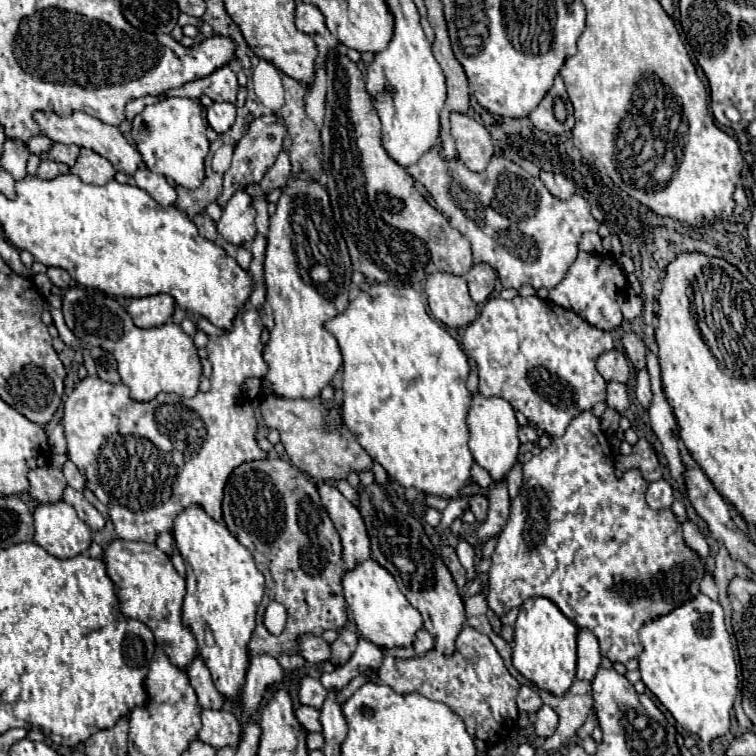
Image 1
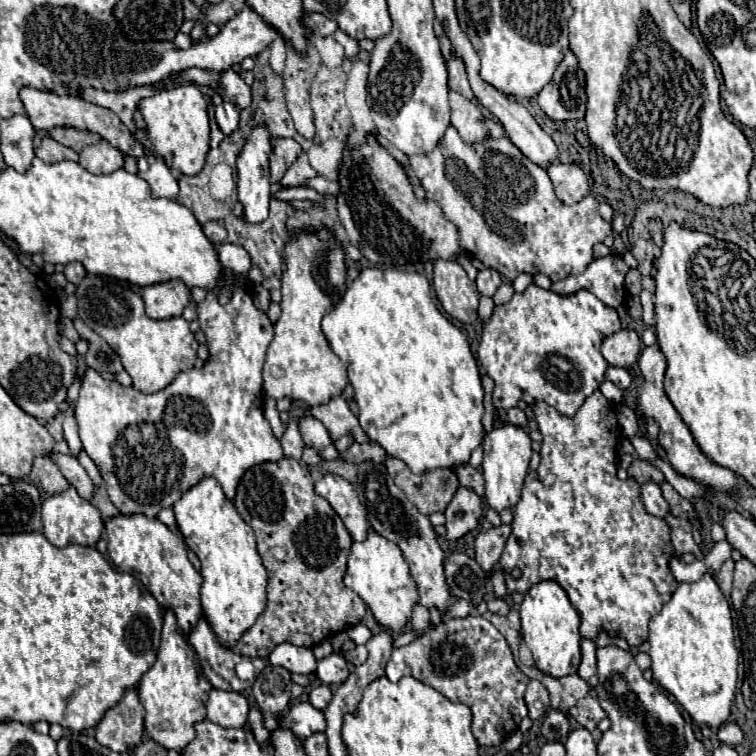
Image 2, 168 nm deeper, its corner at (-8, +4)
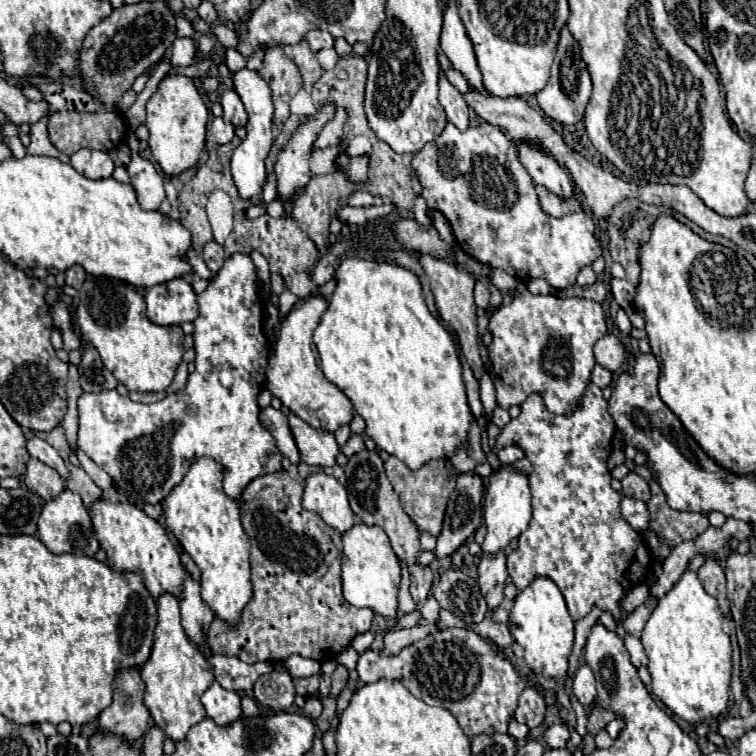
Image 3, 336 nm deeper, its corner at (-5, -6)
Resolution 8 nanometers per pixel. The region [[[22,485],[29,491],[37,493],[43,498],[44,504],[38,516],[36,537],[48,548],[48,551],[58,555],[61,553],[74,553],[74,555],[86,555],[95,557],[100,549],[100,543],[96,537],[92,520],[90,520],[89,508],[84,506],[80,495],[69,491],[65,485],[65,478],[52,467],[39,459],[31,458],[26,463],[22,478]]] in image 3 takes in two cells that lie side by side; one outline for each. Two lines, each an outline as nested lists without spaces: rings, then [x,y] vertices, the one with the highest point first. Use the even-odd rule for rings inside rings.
[[[33,458],[26,463],[22,485],[40,495],[44,502],[56,499],[56,496],[67,488],[63,476],[46,463]]]
[[[68,488],[60,492],[56,499],[44,502],[38,516],[36,537],[48,548],[48,551],[58,555],[61,553],[74,553],[74,555],[86,555],[95,557],[100,549],[100,543],[96,537],[92,520],[90,520],[89,508],[84,506],[80,495]]]

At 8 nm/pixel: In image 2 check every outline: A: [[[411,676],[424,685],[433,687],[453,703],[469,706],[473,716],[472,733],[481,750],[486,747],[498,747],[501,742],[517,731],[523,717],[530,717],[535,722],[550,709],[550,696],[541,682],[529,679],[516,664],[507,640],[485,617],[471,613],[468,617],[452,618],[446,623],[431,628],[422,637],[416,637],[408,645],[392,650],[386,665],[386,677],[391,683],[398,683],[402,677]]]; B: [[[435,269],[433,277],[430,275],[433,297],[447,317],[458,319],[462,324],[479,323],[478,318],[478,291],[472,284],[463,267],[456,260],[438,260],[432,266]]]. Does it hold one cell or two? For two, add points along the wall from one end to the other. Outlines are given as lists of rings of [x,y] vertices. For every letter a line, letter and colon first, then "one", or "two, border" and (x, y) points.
A: two, border (529, 679), (523, 694), (528, 716)
B: one

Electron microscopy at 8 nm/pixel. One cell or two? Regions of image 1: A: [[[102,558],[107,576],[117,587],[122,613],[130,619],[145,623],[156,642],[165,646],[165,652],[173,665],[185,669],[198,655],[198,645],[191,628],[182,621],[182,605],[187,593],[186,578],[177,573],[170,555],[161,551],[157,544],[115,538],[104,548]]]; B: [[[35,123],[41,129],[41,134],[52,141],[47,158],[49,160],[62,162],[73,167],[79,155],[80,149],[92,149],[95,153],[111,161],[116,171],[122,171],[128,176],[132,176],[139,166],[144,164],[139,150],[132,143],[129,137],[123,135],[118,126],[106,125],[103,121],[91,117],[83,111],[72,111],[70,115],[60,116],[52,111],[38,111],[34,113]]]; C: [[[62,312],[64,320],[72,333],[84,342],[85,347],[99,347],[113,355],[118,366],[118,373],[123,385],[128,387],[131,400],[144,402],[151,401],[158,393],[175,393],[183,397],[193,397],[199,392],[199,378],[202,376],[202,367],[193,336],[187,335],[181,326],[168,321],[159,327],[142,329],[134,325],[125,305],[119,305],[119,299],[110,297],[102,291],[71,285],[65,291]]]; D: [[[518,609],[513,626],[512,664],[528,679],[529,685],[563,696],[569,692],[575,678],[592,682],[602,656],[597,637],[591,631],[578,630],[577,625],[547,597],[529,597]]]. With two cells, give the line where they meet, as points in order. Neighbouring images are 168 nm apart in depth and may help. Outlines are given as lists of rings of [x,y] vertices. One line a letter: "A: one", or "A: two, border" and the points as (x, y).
A: one
B: two, border (52, 142), (74, 143), (82, 147)
C: one
D: two, border (578, 630), (575, 638), (576, 677)

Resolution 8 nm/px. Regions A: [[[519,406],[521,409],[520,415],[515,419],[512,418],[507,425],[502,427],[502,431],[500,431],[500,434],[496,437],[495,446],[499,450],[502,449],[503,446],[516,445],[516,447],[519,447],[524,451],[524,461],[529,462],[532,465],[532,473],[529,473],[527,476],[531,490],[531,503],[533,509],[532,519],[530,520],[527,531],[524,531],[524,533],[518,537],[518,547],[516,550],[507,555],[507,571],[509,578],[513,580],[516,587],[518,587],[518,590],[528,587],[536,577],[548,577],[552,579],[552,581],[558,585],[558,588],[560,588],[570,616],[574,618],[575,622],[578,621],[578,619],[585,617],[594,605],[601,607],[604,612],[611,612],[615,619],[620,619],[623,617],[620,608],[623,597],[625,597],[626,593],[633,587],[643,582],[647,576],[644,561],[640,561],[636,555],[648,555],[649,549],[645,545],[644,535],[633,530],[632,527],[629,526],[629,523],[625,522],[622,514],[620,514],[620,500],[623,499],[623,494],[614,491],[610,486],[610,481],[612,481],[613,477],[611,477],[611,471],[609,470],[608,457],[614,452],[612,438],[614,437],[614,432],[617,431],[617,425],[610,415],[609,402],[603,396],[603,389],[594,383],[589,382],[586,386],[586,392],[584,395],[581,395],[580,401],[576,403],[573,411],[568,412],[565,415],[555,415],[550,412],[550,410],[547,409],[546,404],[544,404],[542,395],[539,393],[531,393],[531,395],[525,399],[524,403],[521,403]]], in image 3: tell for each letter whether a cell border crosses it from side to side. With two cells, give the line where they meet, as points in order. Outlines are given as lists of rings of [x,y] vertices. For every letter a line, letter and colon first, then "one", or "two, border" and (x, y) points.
A: one

